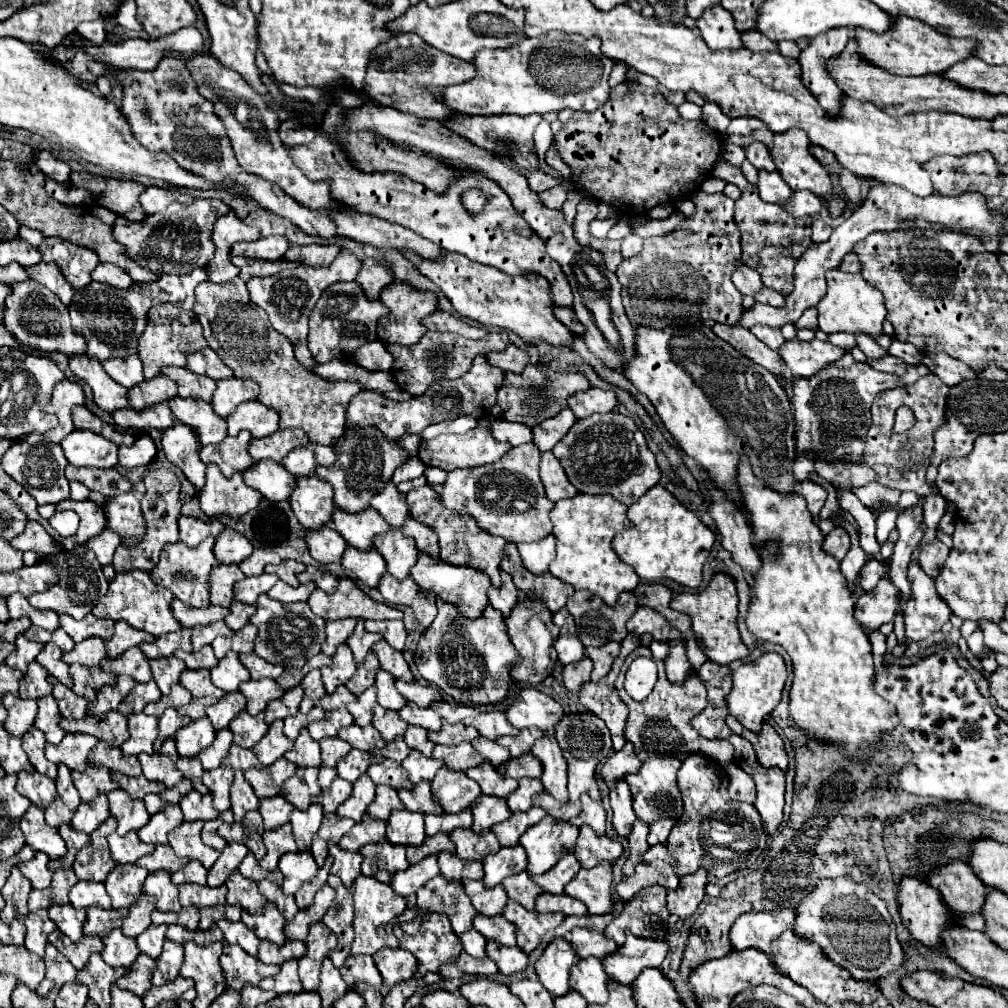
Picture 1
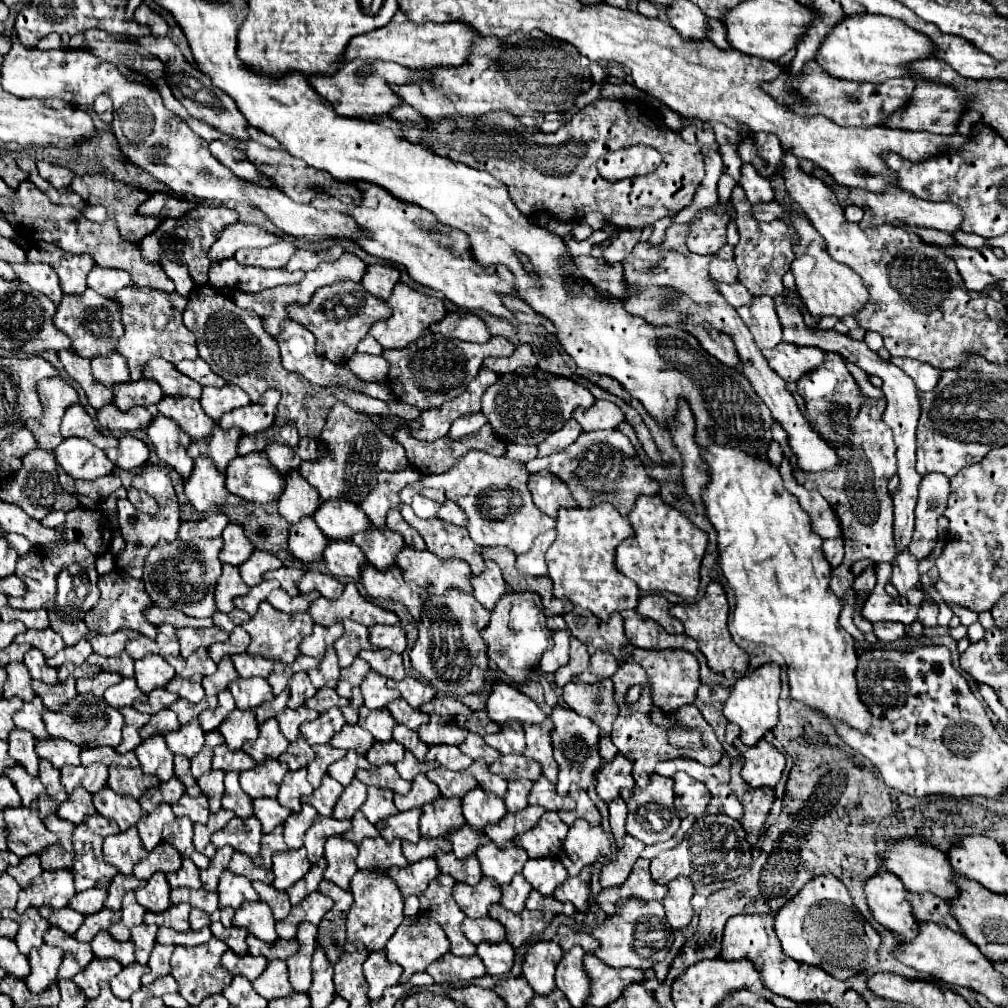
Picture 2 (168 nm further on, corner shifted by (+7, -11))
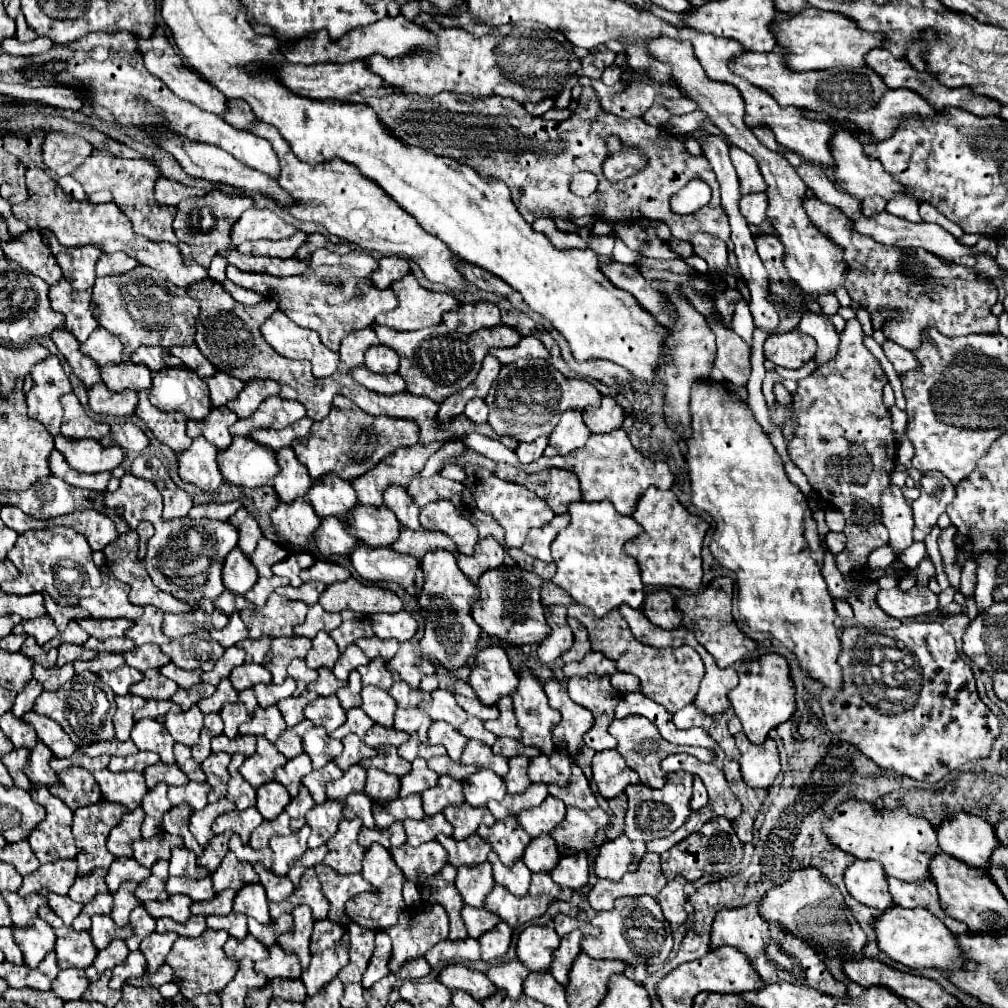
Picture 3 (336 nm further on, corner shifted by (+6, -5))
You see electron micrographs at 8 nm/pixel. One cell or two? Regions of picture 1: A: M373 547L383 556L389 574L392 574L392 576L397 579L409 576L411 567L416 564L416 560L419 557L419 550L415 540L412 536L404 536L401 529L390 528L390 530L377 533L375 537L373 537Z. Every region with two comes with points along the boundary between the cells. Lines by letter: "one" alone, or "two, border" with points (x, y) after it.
A: one

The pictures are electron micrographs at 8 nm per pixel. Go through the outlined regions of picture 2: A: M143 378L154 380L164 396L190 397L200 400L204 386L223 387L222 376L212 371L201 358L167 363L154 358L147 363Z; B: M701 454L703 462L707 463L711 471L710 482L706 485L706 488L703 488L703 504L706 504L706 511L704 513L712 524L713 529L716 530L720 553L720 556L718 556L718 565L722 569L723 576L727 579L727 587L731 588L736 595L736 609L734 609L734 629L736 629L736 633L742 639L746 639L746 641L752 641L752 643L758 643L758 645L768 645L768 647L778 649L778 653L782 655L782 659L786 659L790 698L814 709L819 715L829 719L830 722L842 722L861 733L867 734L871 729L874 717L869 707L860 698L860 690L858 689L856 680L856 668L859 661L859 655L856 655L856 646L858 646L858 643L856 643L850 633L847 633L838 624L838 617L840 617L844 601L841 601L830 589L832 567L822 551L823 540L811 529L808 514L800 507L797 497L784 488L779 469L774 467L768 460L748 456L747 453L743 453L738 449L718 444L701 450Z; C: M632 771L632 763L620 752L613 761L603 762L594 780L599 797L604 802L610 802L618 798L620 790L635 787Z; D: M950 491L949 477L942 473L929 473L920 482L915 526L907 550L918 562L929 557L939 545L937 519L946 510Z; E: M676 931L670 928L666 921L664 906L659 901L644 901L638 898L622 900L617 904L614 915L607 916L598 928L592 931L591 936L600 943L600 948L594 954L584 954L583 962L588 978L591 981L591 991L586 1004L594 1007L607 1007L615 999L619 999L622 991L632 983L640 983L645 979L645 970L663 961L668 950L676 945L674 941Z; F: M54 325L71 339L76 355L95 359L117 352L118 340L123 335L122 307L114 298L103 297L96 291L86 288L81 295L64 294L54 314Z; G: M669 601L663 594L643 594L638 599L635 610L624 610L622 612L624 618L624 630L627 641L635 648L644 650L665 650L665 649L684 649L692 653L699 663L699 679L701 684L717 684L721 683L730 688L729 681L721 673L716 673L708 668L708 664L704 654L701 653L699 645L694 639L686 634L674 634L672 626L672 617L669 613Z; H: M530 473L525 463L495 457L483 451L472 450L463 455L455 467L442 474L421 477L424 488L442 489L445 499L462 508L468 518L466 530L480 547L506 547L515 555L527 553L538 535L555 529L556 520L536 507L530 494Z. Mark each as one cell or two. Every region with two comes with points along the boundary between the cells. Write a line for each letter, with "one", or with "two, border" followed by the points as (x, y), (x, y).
A: two, border (175, 364), (181, 372), (189, 378), (193, 378), (202, 388)
B: one
C: one
D: one
E: two, border (593, 954), (613, 968), (629, 966), (644, 970)
F: one
G: two, border (634, 611), (657, 621), (668, 632), (673, 634)
H: one

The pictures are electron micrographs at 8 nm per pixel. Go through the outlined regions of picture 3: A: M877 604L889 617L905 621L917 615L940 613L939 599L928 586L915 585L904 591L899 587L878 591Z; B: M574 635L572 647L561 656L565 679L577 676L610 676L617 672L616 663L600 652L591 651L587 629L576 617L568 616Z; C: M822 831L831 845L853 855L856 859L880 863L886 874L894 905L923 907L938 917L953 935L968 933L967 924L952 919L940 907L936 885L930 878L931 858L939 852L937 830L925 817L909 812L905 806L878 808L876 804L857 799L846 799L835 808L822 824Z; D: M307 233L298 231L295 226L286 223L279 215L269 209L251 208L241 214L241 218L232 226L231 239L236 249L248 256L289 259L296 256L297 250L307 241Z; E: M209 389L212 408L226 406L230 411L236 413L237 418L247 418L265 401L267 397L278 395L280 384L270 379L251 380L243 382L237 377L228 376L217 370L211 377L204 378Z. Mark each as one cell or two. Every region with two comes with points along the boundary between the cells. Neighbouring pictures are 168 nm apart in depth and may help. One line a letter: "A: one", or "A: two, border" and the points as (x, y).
A: one
B: two, border (590, 649), (580, 660), (561, 663)
C: two, border (886, 876), (890, 875), (907, 881), (929, 878)
D: two, border (297, 231), (286, 238), (244, 240), (236, 246)
E: two, border (245, 382), (238, 395), (229, 400), (226, 405)

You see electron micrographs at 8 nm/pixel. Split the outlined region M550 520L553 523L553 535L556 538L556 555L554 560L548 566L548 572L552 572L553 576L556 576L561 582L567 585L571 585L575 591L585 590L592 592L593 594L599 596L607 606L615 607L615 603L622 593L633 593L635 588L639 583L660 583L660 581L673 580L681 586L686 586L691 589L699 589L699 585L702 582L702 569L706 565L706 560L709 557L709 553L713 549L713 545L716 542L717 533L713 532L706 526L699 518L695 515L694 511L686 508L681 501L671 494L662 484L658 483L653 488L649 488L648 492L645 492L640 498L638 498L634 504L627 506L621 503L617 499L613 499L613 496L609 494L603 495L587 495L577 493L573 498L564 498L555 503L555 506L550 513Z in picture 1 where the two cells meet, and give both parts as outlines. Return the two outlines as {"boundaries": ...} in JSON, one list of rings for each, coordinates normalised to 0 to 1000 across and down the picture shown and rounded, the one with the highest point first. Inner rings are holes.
{"boundaries":[[[[655,479],[623,502],[623,514],[625,524],[612,529],[607,536],[614,555],[627,562],[637,577],[655,578],[663,573],[678,582],[693,584],[696,564],[710,538],[711,529]]],[[[572,489],[568,494],[560,494],[551,499],[546,509],[549,519],[549,531],[552,534],[552,551],[544,562],[544,567],[548,567],[557,577],[566,580],[570,586],[580,585],[594,591],[602,601],[610,602],[610,598],[617,588],[628,588],[637,575],[627,562],[620,561],[607,543],[608,533],[612,529],[625,524],[623,514],[623,502],[616,499],[604,490],[582,491]]]]}

